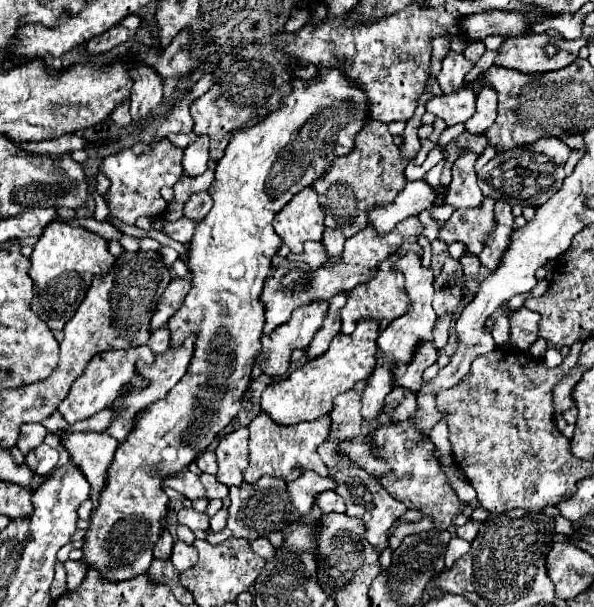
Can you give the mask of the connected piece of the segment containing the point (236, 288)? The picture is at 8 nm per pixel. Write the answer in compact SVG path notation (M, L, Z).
M318 67L316 81L292 79L290 87L292 91L282 99L278 109L268 113L268 117L250 129L232 133L226 153L216 165L216 177L208 189L214 205L196 225L196 233L190 243L188 267L192 271L192 289L182 307L168 321L170 345L180 347L184 339L194 335L194 355L184 379L180 379L180 383L172 389L172 395L152 403L152 407L146 407L136 417L134 431L116 449L98 507L90 515L90 527L82 547L82 563L86 563L88 569L98 571L102 579L128 581L148 571L154 545L164 531L162 521L168 513L164 479L176 475L170 471L160 471L158 465L190 465L196 455L212 443L212 439L236 417L242 395L250 383L254 359L260 355L264 325L264 303L260 301L260 293L266 277L270 275L270 261L282 247L282 239L272 227L272 217L296 193L320 179L336 157L348 155L354 149L356 135L364 127L364 121L370 119L366 93L360 91L342 67Z

